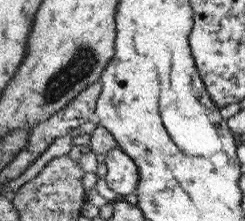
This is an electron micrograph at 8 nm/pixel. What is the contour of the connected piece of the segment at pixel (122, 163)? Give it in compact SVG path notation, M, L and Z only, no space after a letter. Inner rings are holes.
M118 146L105 154L104 161L108 167L108 174L105 177L108 188L120 197L135 192L140 175L133 160Z

